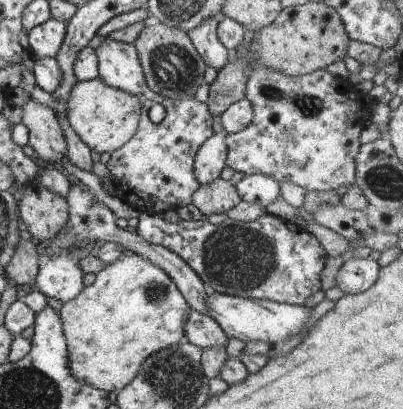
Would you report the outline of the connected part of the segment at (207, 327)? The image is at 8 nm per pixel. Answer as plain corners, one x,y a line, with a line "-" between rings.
196,310
189,311
184,331
185,338
202,349
228,343
225,331
208,314

